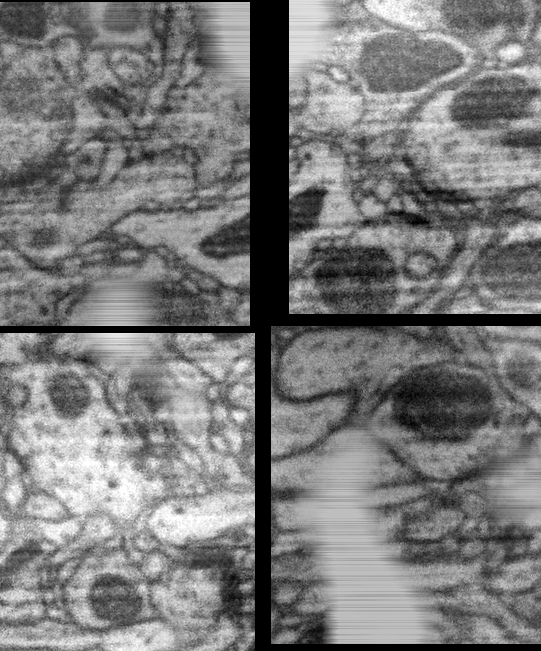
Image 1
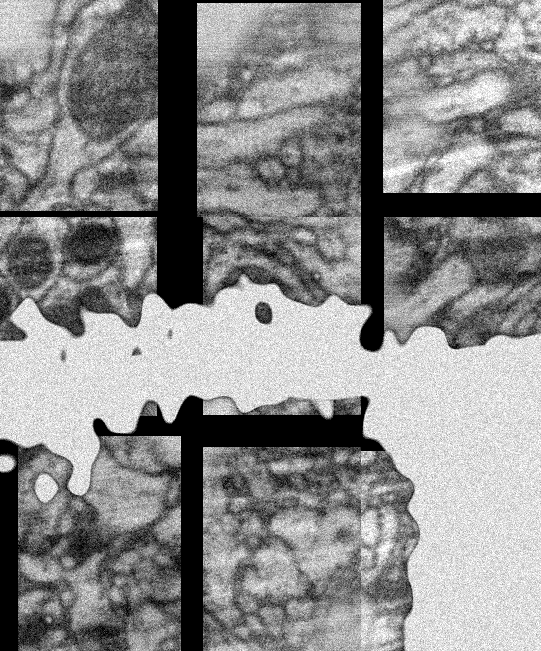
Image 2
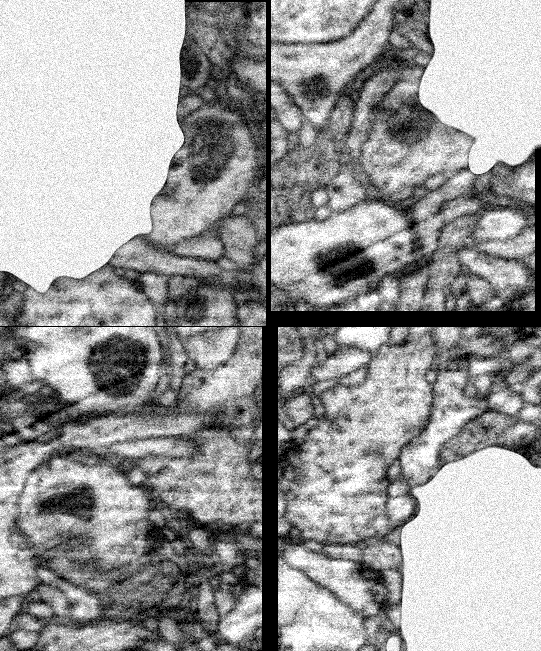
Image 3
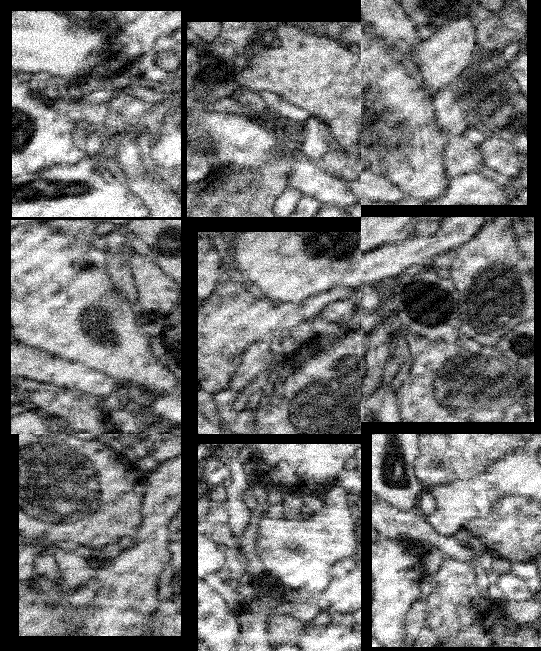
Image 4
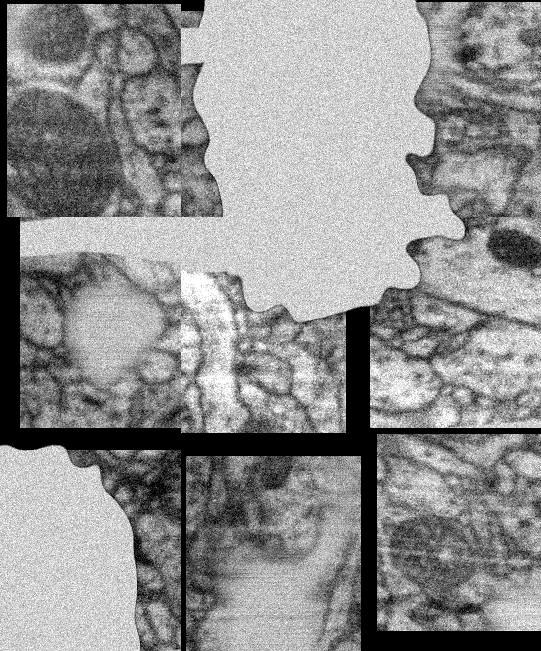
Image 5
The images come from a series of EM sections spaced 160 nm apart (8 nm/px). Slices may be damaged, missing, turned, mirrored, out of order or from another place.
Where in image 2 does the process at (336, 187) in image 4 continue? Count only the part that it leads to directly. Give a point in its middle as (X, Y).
(331, 82)

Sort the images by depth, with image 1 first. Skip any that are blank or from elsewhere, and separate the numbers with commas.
1, 3, 4, 2, 5

